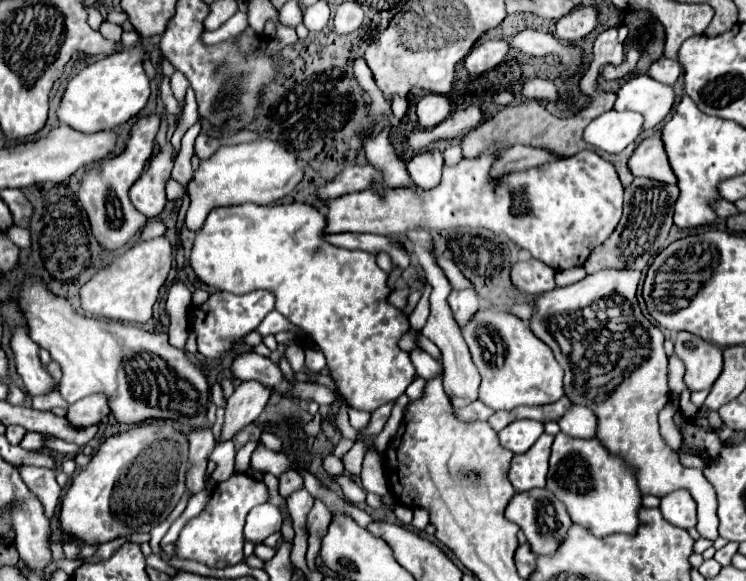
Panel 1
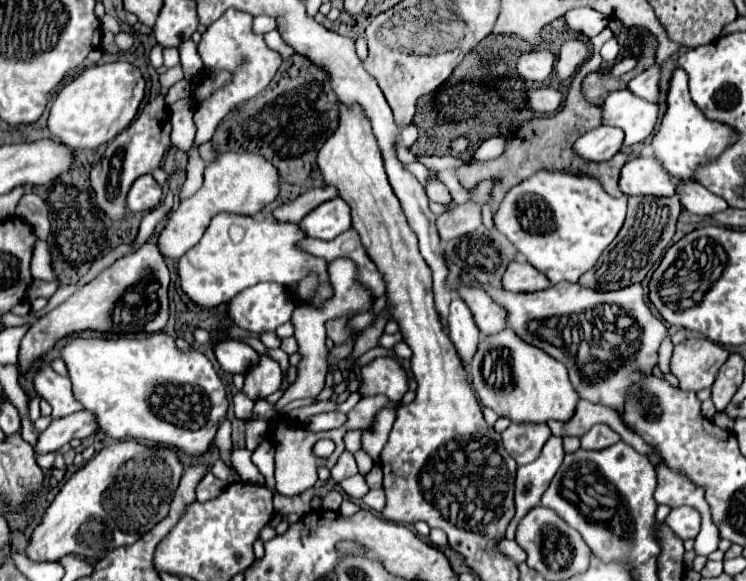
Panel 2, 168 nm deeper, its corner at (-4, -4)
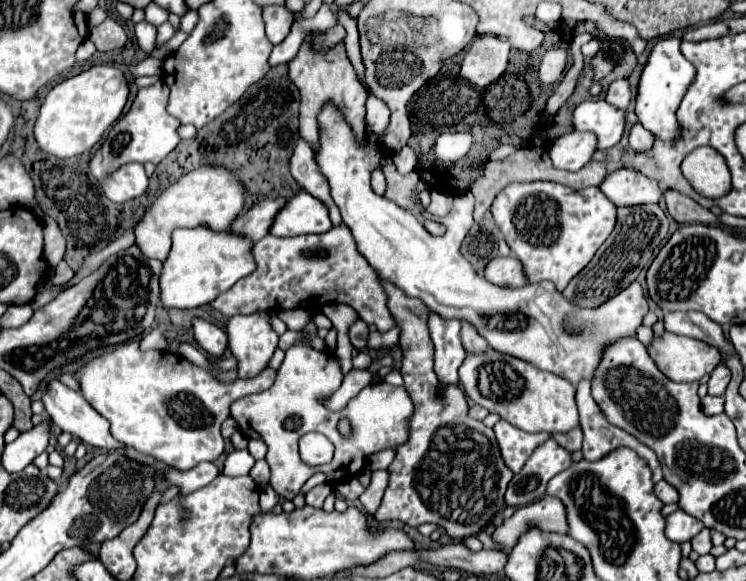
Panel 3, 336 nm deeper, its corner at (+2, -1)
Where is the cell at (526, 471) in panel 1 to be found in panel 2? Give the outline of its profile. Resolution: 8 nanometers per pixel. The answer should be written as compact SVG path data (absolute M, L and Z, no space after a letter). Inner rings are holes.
M550 436L548 442L544 444L540 456L534 462L518 468L518 476L516 476L516 514L514 514L514 522L508 526L508 532L506 532L508 540L514 540L518 522L532 510L532 506L540 504L540 496L544 494L550 480L558 472L562 460L564 460L562 438Z

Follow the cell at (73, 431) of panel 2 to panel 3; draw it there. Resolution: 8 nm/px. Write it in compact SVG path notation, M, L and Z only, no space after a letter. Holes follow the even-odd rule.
M42 421L40 425L32 427L30 431L24 431L16 441L8 443L2 455L2 465L10 473L22 471L26 465L34 461L42 451L46 451L50 439L50 423Z

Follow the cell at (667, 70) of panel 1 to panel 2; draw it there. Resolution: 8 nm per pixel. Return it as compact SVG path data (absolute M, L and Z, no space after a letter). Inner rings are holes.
M654 64L652 68L644 70L636 78L632 78L628 82L628 90L632 94L640 96L642 100L656 102L658 100L658 80L660 80L660 68L658 68L658 64Z

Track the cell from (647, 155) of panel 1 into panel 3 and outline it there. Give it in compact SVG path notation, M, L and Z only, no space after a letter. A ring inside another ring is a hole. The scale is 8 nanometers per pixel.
M620 167L612 171L600 185L602 193L614 201L618 207L658 203L662 199L662 189L658 181L646 177L634 167Z

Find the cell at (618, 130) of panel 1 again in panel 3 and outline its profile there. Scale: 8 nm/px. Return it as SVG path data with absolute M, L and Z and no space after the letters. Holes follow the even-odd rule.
M570 131L560 135L550 145L550 159L554 167L566 171L580 171L596 153L598 137L590 131Z

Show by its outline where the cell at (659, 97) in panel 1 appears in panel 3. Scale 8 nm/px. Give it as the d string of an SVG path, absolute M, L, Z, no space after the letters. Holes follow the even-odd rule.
M604 99L584 101L574 109L574 129L596 133L598 149L610 149L618 145L626 127L626 111L616 109Z

